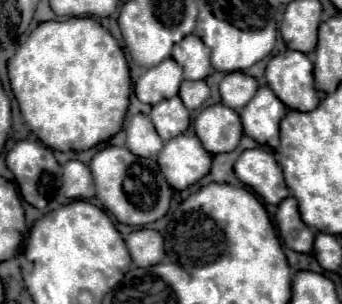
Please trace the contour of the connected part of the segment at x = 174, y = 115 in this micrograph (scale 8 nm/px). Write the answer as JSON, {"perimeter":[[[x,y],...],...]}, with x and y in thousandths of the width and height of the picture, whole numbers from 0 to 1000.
{"perimeter":[[[520,316],[497,322],[497,329],[474,329],[468,342],[444,349],[439,388],[450,401],[456,434],[468,441],[468,454],[480,467],[544,434],[556,414],[556,368],[544,362],[544,349],[532,342],[532,329]]]}

